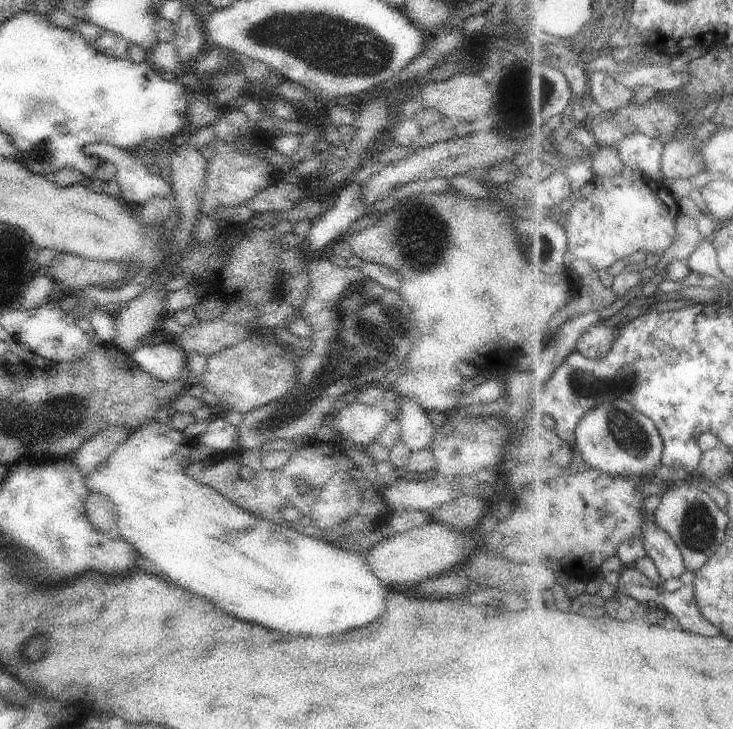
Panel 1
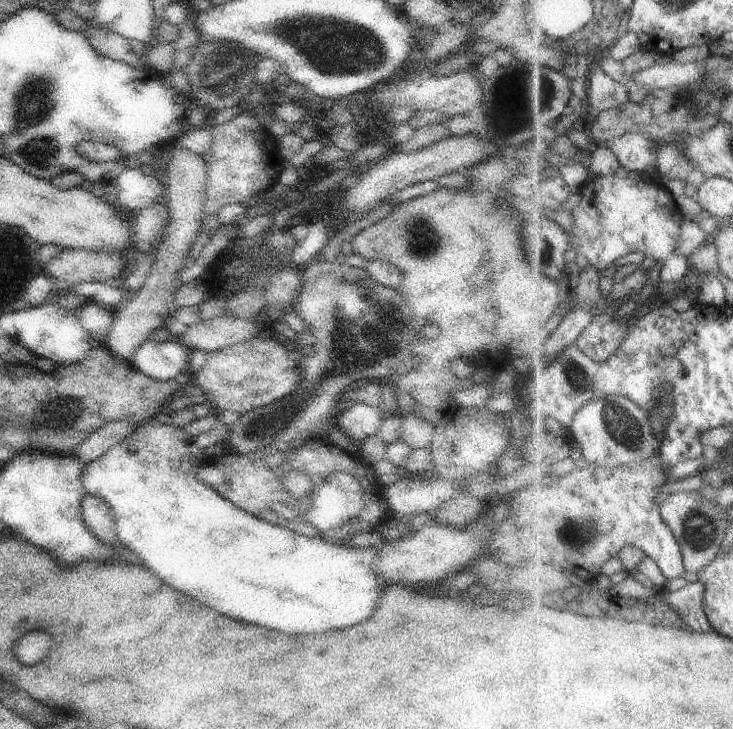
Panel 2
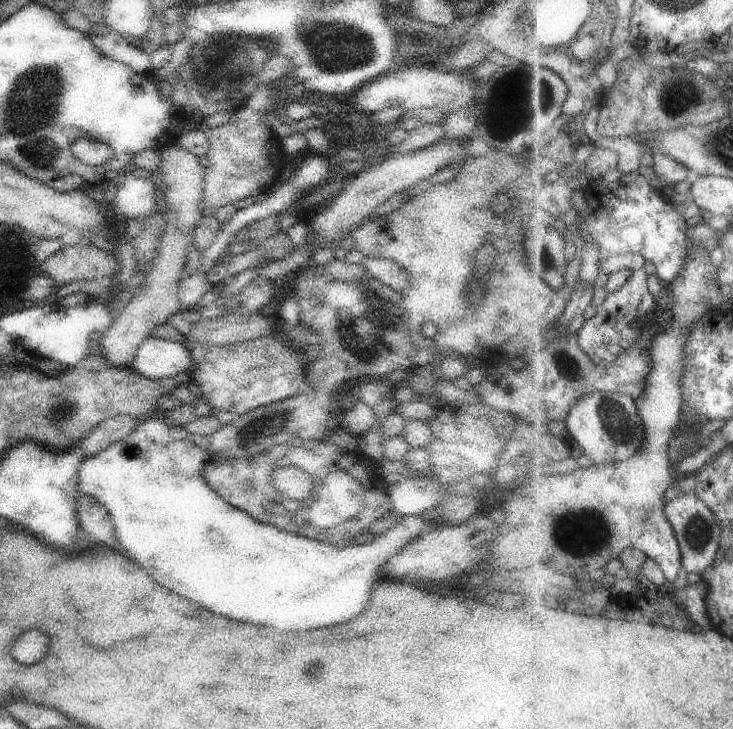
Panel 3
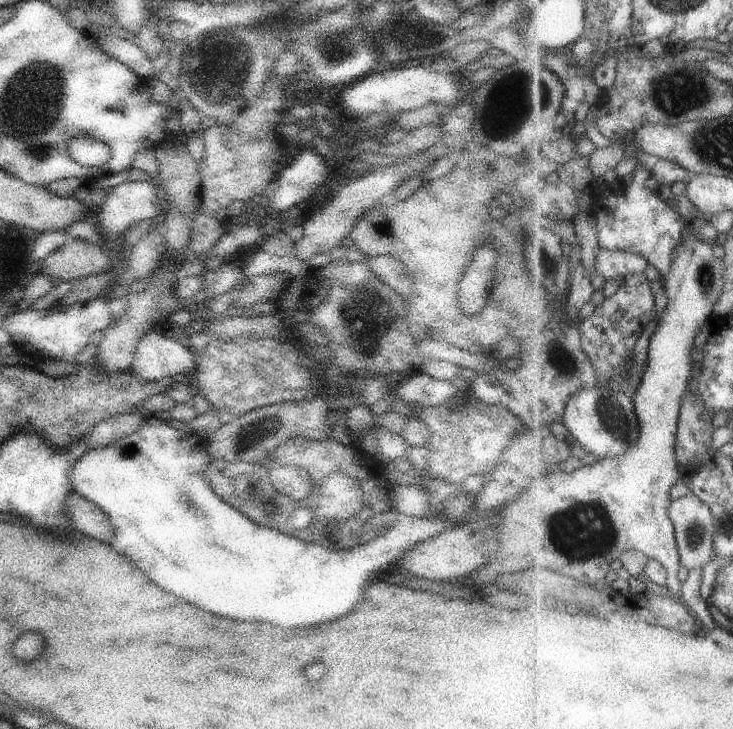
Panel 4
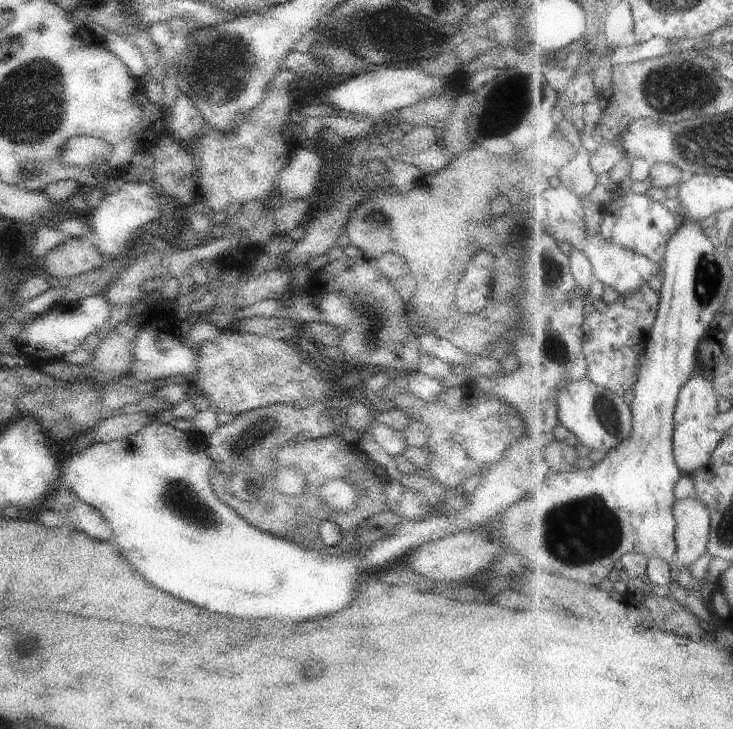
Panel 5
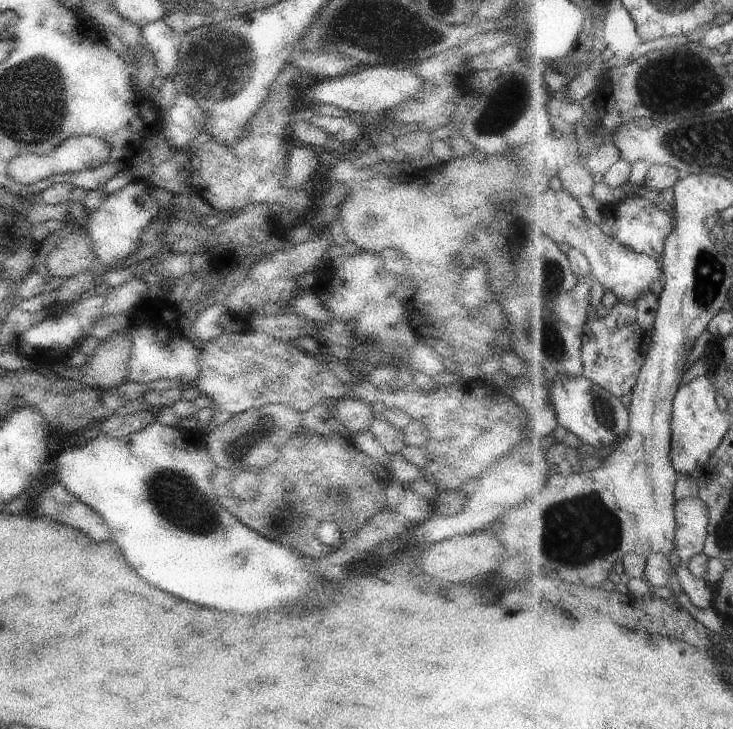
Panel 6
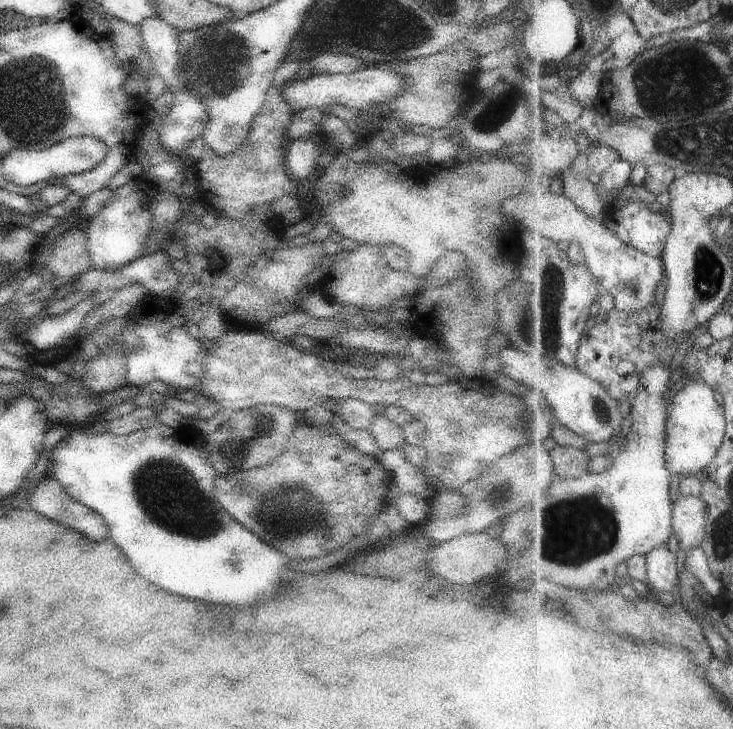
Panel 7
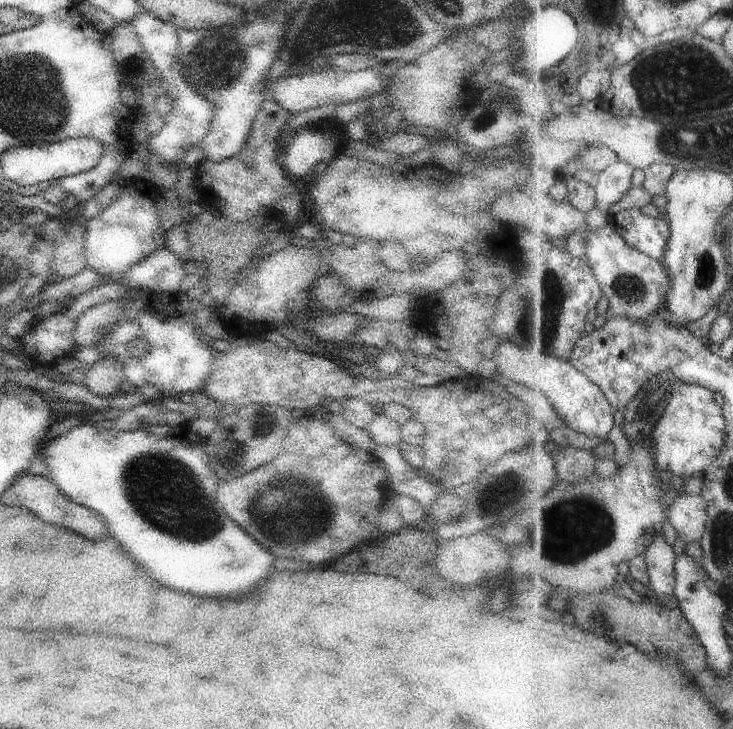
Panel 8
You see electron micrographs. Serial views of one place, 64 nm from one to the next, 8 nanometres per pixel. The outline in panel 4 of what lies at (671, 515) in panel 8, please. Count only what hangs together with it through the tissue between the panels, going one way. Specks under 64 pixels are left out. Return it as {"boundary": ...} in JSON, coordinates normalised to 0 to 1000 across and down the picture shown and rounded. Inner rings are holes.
{"boundary":[[[933,680],[920,684],[913,708],[922,719],[929,778],[959,779],[975,761],[975,713],[967,693],[952,680]]]}

